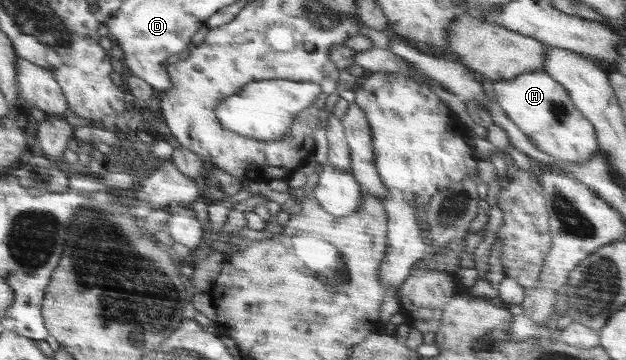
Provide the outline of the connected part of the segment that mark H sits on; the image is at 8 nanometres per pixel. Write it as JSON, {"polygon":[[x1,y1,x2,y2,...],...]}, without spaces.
{"polygon":[[545,71,493,81,496,102,509,120,544,154,562,162,588,162,599,150,596,130,574,106,567,90]]}

